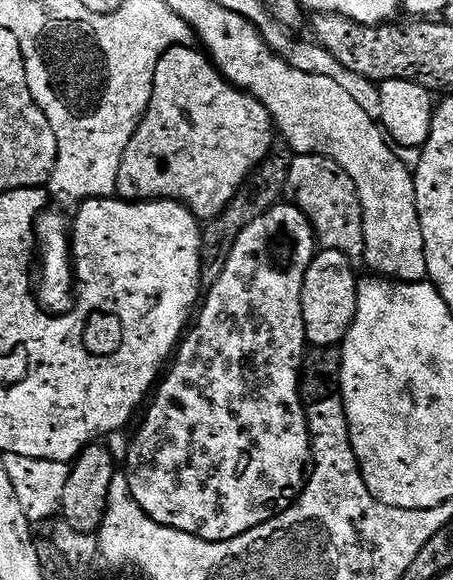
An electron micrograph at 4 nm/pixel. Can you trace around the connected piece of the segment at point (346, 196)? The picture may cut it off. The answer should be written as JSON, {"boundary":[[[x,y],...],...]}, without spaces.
{"boundary":[[[304,153],[289,162],[288,197],[298,209],[304,211],[314,228],[317,244],[322,249],[340,251],[351,259],[362,259],[366,255],[364,243],[364,215],[356,183],[331,157],[321,157],[319,153]]]}

